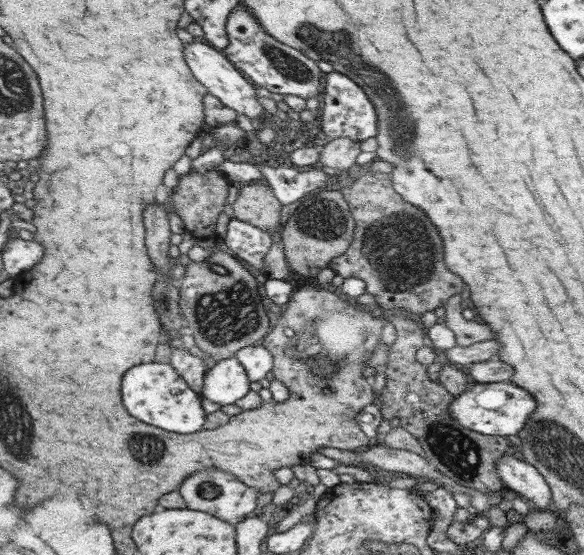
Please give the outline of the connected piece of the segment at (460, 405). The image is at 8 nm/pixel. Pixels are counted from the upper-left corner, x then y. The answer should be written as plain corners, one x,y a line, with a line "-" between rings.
511,382
469,383
466,391
456,396
450,404
449,414
457,424
469,430
492,436
507,437
517,435
525,421
535,411
535,401
523,388

